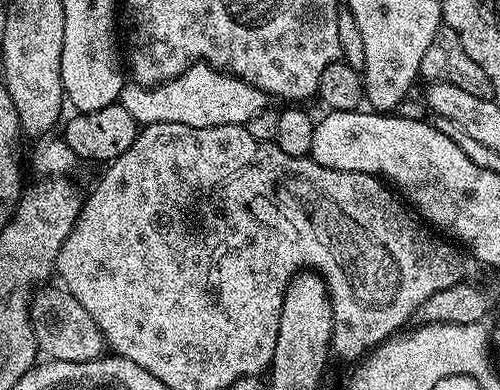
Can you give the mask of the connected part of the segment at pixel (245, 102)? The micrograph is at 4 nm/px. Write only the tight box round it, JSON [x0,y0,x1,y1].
[119,65,267,127]

